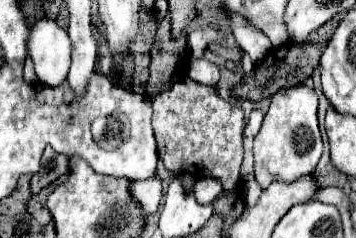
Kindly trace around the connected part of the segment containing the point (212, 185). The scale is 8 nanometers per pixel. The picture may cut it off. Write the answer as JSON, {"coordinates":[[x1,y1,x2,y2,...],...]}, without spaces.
{"coordinates":[[200,177,194,185,194,193,196,193,196,199,200,203,212,203,222,191,223,186,218,179]]}

